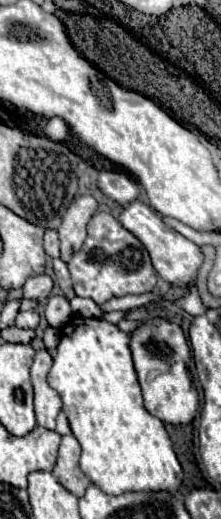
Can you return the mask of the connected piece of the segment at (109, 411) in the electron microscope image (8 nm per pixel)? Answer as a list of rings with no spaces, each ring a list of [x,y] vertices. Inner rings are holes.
[[[73,316],[71,322],[61,330],[57,354],[49,372],[49,386],[61,396],[63,412],[69,418],[71,432],[83,448],[79,468],[105,494],[119,496],[135,490],[167,490],[173,494],[179,490],[183,482],[183,470],[163,422],[151,416],[143,406],[141,388],[129,350],[129,334],[119,332],[115,324],[99,318]]]

